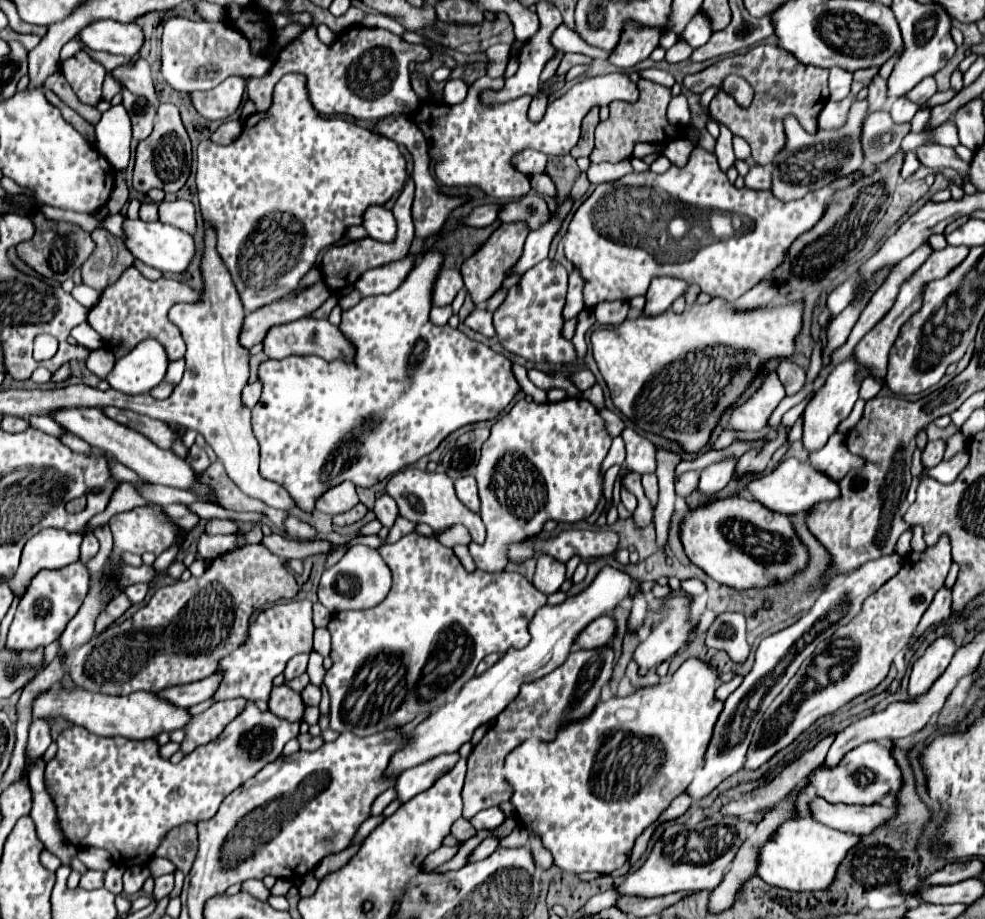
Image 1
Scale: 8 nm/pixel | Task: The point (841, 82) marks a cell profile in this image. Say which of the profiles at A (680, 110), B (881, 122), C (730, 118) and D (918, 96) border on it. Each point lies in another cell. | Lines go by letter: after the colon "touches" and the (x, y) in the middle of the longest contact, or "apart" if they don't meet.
A: apart
B: apart
C: touches (827, 86)
D: apart

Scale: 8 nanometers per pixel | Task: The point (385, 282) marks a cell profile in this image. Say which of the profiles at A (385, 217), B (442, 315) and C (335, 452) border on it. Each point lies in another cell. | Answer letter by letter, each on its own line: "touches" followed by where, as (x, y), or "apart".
A: apart
B: apart
C: touches (394, 289)

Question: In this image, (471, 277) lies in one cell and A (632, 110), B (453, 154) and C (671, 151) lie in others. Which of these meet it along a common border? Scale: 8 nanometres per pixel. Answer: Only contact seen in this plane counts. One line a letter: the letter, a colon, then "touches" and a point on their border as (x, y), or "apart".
A: apart
B: apart
C: apart

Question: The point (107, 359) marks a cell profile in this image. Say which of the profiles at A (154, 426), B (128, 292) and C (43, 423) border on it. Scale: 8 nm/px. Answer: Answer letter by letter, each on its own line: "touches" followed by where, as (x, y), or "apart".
A: apart
B: touches (112, 351)
C: apart

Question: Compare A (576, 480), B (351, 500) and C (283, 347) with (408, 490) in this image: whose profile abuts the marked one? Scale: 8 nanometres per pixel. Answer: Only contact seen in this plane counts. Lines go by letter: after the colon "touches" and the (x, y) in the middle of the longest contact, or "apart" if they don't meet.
A: touches (485, 530)
B: apart
C: apart

